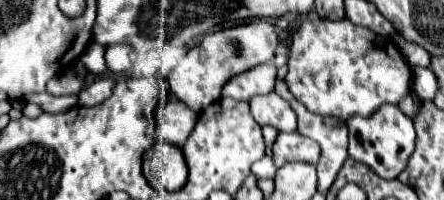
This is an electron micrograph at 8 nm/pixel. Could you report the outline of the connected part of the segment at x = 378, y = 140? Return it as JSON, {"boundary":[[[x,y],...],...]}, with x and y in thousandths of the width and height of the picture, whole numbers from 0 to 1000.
{"boundary":[[[863,525],[836,585],[800,575],[782,605],[782,635],[786,635],[791,795],[831,825],[863,895],[890,895],[912,845],[935,745],[935,645],[930,645],[930,605],[894,525]]]}

